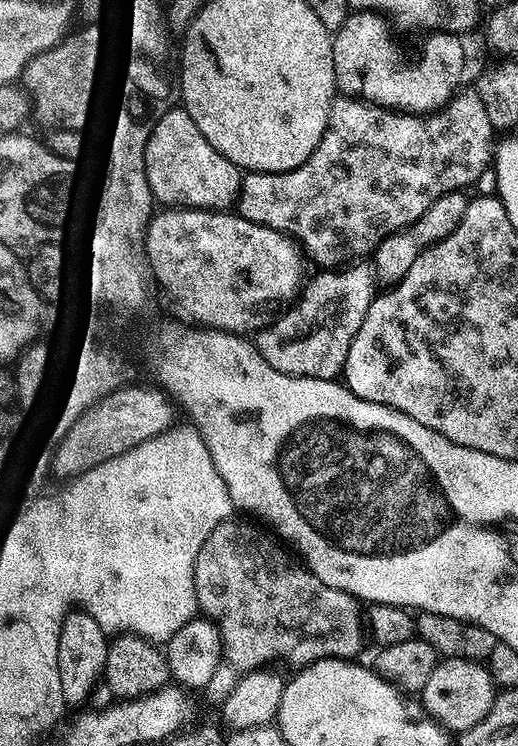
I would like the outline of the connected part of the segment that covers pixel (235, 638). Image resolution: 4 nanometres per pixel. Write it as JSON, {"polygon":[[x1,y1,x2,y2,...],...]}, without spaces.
{"polygon":[[229,518,223,521,212,533,210,546,205,547,201,553,200,571,197,573,196,589,198,591,198,608,207,619,215,622,221,632,224,641,224,655,223,662,220,664,218,670,212,674,210,682,206,685,207,692,217,696,217,701,222,702,234,690,236,684,244,676,249,676,250,673,257,670,267,669,275,660,288,659,290,663,295,666,307,666,316,660,352,660,364,648,364,636,366,640,366,616,362,611,361,601,357,600,355,596,346,594,342,590,334,590,334,586,326,586,326,582,322,582,322,578,318,578,306,567,275,535,263,532,263,527,255,528,252,524,243,524,237,518]]}

